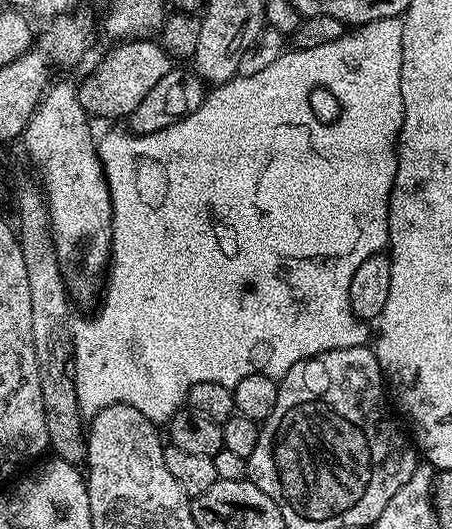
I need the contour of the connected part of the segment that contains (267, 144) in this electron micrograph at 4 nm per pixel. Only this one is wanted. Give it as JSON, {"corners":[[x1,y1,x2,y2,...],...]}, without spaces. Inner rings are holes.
{"corners":[[385,18,385,19,384,19,384,20,376,20,376,21,375,21,375,22,368,22,368,23,366,23,366,25,364,25,364,26,360,26,360,27,357,27,357,28,354,28,354,29,351,29,351,30,350,30,350,31,349,31,349,32,346,32,346,33,343,33,343,36,342,36,342,38,341,38,341,39,340,39,340,40,332,40,332,44,320,44,320,48,308,48,308,49,307,49,307,50,295,50,295,49,293,49,293,48,290,48,290,49,287,49,287,50,286,50,286,51,285,51,285,52,284,52,284,53,283,53,283,54,281,54,281,55,280,55,280,57,279,57,279,58,277,58,277,59,276,59,276,60,272,60,272,64,268,64,268,68,264,68,264,69,262,69,262,70,261,70,261,72,256,72,256,76,235,76,235,77,234,77,234,79,232,79,232,81,230,81,230,82,223,82,223,83,221,83,221,84,218,84,218,85,215,85,215,86,214,86,214,87,213,87,213,89,211,89,211,90,210,90,210,91,209,91,209,93,207,93,207,96,206,96,206,99,205,99,205,100,204,100,204,101,202,101,202,103,201,103,201,104,200,104,200,108,196,108,196,112,192,112,192,113,191,113,191,114,189,114,189,115,188,115,188,116,184,116,184,117,183,117,183,118,182,118,182,119,180,119,180,121,179,121,179,122,177,122,177,123,176,123,176,124,172,124,172,125,171,125,171,126,169,126,169,127,168,127,168,128,160,128,160,130,159,130,159,131,158,131,158,132,152,132,152,133,151,133,151,134,139,134,139,135,137,135,137,134,135,134,135,133,133,133,133,132,131,132,131,131,130,131,130,130,129,130,129,129,126,129,126,128,123,128,123,130,114,130,114,131,112,131,112,132,111,132,111,134,106,134,106,135,104,135,104,136,103,136,103,138,100,138,100,141,99,141,99,142,98,142,98,143,97,143,97,148,98,148,98,155,99,155,99,156,100,156,100,160,101,160,101,161,102,161,102,170,103,170,103,172,105,172,105,174,106,174,106,183,107,183,107,184,108,184,108,185,109,185,109,186,110,186,110,199,111,199,111,200,112,200,112,244,113,244,113,248,112,248,112,249,110,249,110,267,109,267,109,270,108,270,108,277,107,277,107,278,106,278,106,279,105,279,105,282,104,282,104,293,103,293,103,294,102,294,102,295,101,295,101,298,102,298,102,297,103,297,103,298,102,298,102,307,100,307,100,308,99,308,99,310,98,310,98,311,96,311,96,312,95,312,95,314,94,314,94,318,82,318,82,319,80,319,80,320,79,320,79,322,78,322,78,323,77,323,77,321,75,321,75,322,74,322,74,323,73,323,73,326,72,326,72,375,73,375,73,380,74,380,74,386,75,386,75,390,76,390,76,400,77,400,77,401,78,401,78,402,79,402,79,408,80,408,80,410,81,410,81,413,82,413,82,414,83,414,83,415,86,415,86,416,93,416,93,415,95,415,95,414,97,414,97,413,98,413,98,411,99,411,99,410,103,410,103,409,104,409,104,408,108,408,108,407,109,407,109,406,111,406,111,405,112,405,112,404,116,404,116,403,117,403,117,402,123,402,123,403,124,403,124,404,128,404,128,405,129,405,129,406,131,406,131,407,132,407,132,408,136,408,136,409,137,409,137,410,139,410,139,411,140,411,140,412,144,412,144,416,148,416,148,420,149,420,149,421,150,421,150,422,152,422,152,423,155,423,155,424,166,424,166,423,169,423,169,420,170,420,170,417,172,417,172,416,173,416,173,414,176,414,176,413,178,413,178,411,179,411,179,410,181,410,181,409,183,409,183,406,184,406,184,403,185,403,185,400,186,400,186,397,187,397,187,396,188,396,188,392,189,392,189,391,190,391,190,390,191,390,191,389,192,389,192,388,193,388,193,387,194,387,194,386,195,386,195,385,196,385,196,384,204,384,204,383,205,383,205,382,207,382,207,383,208,383,208,384,224,384,224,385,225,385,225,386,228,386,228,387,231,387,231,388,233,388,233,386,234,386,234,385,235,385,235,384,236,384,236,383,237,383,237,382,239,382,239,381,240,381,240,380,244,380,244,376,252,376,252,375,253,375,253,374,263,374,263,375,264,375,264,376,268,376,268,377,269,377,269,378,273,378,273,379,275,379,275,380,281,380,281,379,282,379,282,378,283,378,283,376,284,376,284,375,285,375,285,374,286,374,286,373,287,373,287,372,288,372,288,368,292,368,292,364,300,364,300,360,301,360,301,359,302,359,302,358,311,358,311,357,312,357,312,356,316,356,316,355,317,355,317,354,323,354,323,353,324,353,324,352,328,352,328,351,329,351,329,350,339,350,339,349,340,349,340,348,356,348,356,347,357,347,357,346,364,346,364,345,367,345,367,342,368,342,368,339,366,339,366,337,368,337,368,336,369,336,369,334,370,334,370,337,371,337,371,334,372,334,372,330,371,330,371,327,370,327,370,330,369,330,369,328,368,328,368,327,366,327,366,326,369,326,369,325,367,325,367,323,366,323,366,322,365,322,365,321,363,321,363,319,360,319,360,318,358,318,358,317,356,317,356,315,354,315,354,313,353,313,353,311,351,311,351,310,350,310,350,285,351,285,351,284,352,284,352,276,356,276,356,268,360,268,360,264,364,264,364,260,368,260,368,256,372,256,372,255,373,255,373,254,380,254,380,253,383,253,383,251,385,251,385,250,386,250,386,249,387,249,387,246,388,246,388,243,389,243,389,241,390,241,390,229,389,229,389,228,388,228,388,216,389,216,389,215,390,215,390,193,391,193,391,192,392,192,392,188,393,188,393,187,394,187,394,177,395,177,395,176,396,176,396,168,397,168,397,167,398,167,398,152,397,152,397,149,396,149,396,135,397,135,397,133,398,133,398,131,399,131,399,130,401,130,401,129,402,129,402,97,401,97,401,96,400,96,400,64,401,64,401,63,402,63,402,49,403,49,403,48,404,48,404,21,403,21,403,19,402,19,402,18],[146,162,151,162,151,164,152,164,152,165,154,165,154,166,155,166,155,168,156,168,156,169,158,169,158,170,146,170]]}

